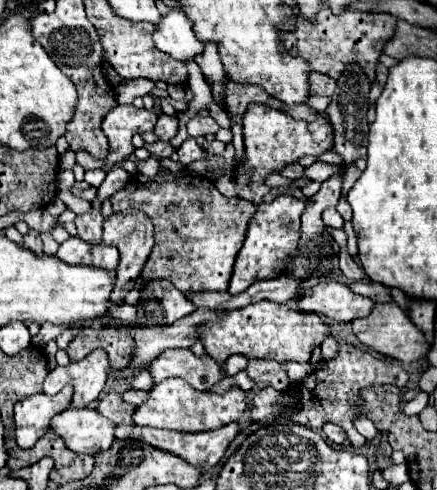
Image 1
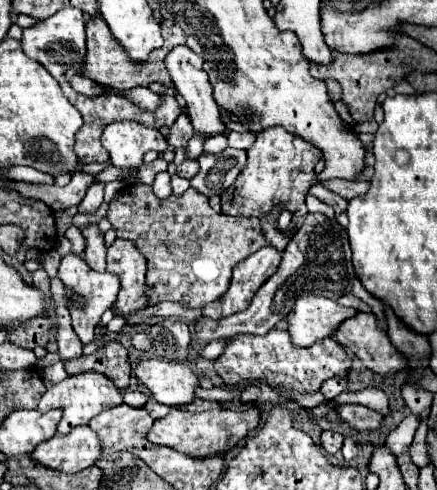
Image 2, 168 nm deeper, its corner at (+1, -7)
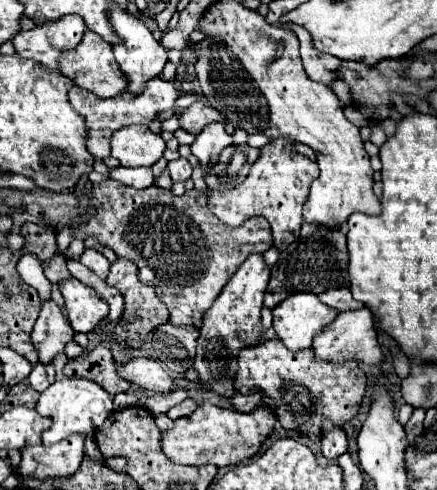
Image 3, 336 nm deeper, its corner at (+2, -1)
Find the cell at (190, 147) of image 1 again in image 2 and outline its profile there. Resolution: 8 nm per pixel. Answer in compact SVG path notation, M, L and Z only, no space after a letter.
M186 159L182 165L178 165L178 171L176 171L176 175L184 179L192 179L196 173L198 173L198 161L192 161L192 159Z

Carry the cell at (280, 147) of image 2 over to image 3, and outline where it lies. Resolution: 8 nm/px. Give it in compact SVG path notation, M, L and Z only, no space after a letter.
M277 137L261 147L259 159L253 163L247 179L229 191L211 191L209 209L225 225L237 227L245 219L259 215L265 217L273 231L273 243L277 249L285 249L297 239L303 223L303 201L307 199L307 189L311 181L319 175L317 163L293 149L293 141L287 137Z

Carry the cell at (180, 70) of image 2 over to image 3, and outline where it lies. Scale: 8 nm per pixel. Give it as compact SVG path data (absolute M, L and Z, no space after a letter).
M215 121L211 125L205 125L203 131L195 137L193 145L191 145L191 153L199 159L199 163L203 165L203 171L207 171L207 165L217 161L217 155L221 153L223 147L233 145L231 135L225 131L225 121Z

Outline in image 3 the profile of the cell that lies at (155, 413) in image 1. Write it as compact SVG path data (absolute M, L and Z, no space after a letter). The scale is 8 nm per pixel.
M201 403L195 409L195 413L175 419L173 429L163 433L161 447L171 461L181 465L213 463L217 467L227 467L255 455L261 443L273 431L273 423L275 423L275 415L267 407L257 407L251 413L241 413L241 411L217 407L213 403Z

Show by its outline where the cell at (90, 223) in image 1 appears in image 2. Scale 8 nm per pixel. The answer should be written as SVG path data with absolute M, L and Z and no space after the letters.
M88 225L86 229L82 229L82 235L86 237L84 261L88 263L88 267L92 267L100 273L106 271L106 247L104 247L104 239L98 231L98 225Z

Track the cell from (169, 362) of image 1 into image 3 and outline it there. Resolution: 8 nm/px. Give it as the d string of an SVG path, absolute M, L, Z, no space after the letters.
M135 357L123 363L117 371L123 379L155 393L169 393L175 387L175 381L171 379L171 375L167 373L165 365L159 359Z

